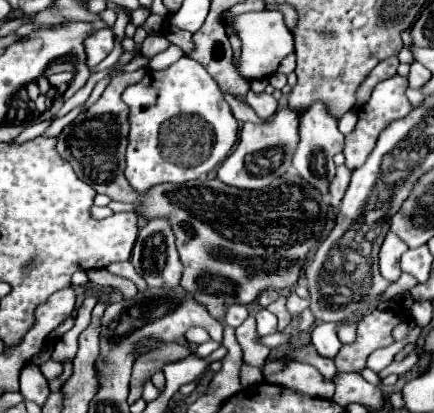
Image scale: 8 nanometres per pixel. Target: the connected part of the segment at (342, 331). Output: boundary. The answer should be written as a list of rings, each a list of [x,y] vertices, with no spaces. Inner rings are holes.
[[[344,319],[344,321],[340,321],[338,323],[340,327],[338,327],[338,337],[340,337],[340,341],[342,343],[352,343],[354,339],[356,339],[356,321],[348,321],[348,319]]]

